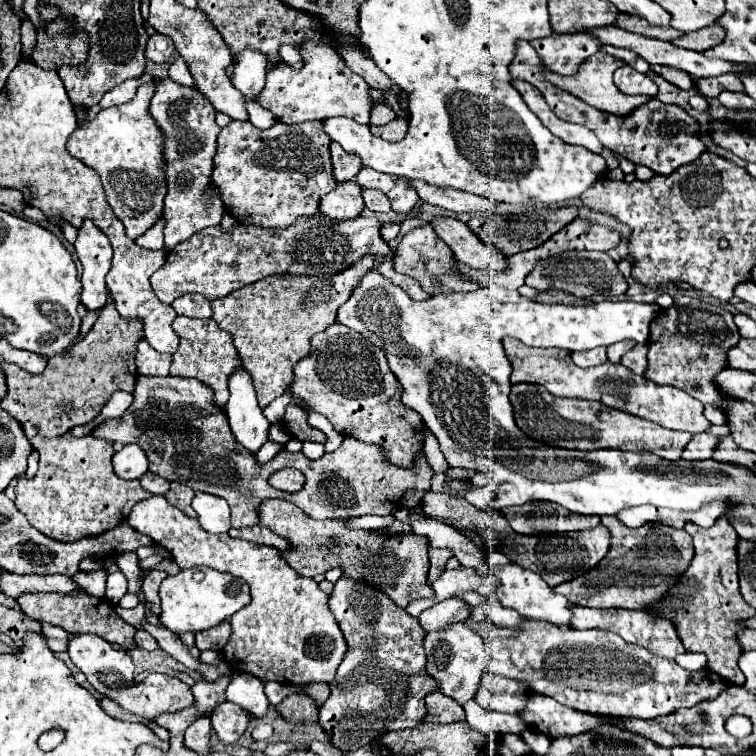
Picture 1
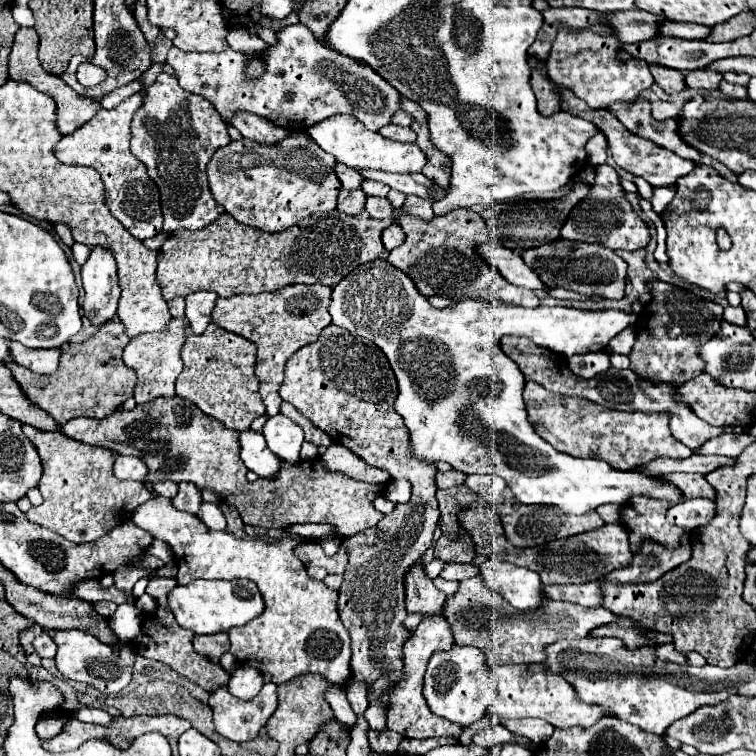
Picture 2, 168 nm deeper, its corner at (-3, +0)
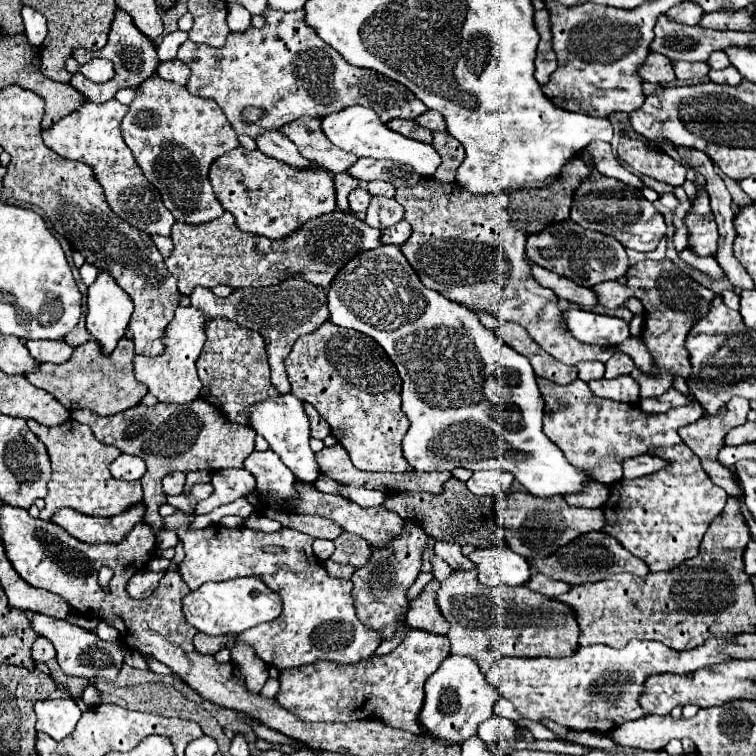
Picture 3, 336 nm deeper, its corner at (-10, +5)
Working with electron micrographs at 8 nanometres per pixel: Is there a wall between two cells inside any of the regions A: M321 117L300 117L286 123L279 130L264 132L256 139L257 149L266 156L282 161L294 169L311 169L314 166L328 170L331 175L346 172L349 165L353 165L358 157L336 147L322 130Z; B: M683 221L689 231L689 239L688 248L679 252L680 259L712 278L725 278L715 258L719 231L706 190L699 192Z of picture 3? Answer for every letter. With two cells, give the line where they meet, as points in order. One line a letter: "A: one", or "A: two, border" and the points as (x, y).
A: two, border (279, 130), (292, 142), (297, 151), (314, 165)
B: two, border (688, 248), (698, 255), (711, 255), (714, 257)

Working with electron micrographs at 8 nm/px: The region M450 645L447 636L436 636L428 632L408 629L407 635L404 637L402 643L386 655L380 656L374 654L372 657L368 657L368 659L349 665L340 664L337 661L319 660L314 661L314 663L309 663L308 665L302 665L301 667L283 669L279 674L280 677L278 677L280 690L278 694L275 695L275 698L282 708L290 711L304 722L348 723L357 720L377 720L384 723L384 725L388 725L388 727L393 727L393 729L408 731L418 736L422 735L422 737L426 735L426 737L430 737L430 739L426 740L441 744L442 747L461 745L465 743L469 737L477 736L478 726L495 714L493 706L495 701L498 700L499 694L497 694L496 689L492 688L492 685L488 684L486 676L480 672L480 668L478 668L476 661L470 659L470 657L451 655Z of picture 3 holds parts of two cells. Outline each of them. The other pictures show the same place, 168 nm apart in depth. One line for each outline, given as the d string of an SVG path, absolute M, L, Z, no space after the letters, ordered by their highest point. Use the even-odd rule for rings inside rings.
M408 629L406 637L404 637L402 643L396 647L396 649L390 651L386 655L373 655L364 659L363 661L356 662L354 664L340 664L337 661L330 660L319 660L314 661L314 663L309 663L308 665L302 665L301 667L291 667L289 669L283 669L278 677L280 683L280 690L275 698L280 703L281 707L290 711L292 714L299 717L300 720L309 723L324 722L324 723L348 723L357 720L377 720L388 727L393 727L393 729L399 729L403 731L408 731L409 733L414 733L418 736L422 735L421 728L417 726L417 714L420 713L421 705L423 705L425 696L425 683L430 675L434 674L438 670L440 664L444 659L449 657L450 653L450 641L447 636L436 636L435 634L430 634L428 632L421 632L416 629Z
M450 654L425 683L417 726L421 728L422 737L430 737L426 740L432 743L441 744L442 747L461 745L469 737L477 736L478 726L495 714L493 706L498 698L499 694L488 684L476 661Z

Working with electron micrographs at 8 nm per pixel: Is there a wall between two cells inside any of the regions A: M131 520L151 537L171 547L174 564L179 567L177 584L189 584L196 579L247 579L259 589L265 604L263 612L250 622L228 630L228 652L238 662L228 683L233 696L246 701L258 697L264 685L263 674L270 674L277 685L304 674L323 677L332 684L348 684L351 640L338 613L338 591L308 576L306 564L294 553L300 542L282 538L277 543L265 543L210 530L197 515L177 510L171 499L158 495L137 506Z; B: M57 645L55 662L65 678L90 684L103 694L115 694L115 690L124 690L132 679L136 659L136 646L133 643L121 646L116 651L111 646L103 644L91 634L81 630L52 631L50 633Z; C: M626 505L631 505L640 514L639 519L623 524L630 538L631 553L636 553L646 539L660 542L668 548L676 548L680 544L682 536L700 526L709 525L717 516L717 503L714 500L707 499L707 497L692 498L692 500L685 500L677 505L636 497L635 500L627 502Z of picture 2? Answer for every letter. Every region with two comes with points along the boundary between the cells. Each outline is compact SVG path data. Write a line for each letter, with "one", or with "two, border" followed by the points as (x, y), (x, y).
A: two, border (238, 665), (252, 665), (262, 675)
B: one
C: two, border (670, 505), (665, 512), (665, 517), (687, 533)

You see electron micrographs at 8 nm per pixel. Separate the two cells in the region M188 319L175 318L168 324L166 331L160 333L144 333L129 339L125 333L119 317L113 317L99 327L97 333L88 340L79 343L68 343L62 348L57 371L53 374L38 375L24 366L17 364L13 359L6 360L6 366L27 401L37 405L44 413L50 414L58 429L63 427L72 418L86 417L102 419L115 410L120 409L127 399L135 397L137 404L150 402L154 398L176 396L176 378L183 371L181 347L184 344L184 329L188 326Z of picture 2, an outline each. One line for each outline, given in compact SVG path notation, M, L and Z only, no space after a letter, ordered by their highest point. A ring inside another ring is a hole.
M113 317L111 321L102 324L88 340L64 346L57 371L53 374L34 374L13 359L6 360L5 363L27 401L50 414L60 429L72 418L105 418L120 409L127 399L134 397L137 374L133 368L126 366L122 357L129 340L119 317Z
M175 318L168 324L166 331L160 333L144 333L130 338L122 354L123 362L137 374L137 386L134 397L137 404L150 402L154 398L176 396L176 378L183 371L181 347L184 344L184 329L188 319Z

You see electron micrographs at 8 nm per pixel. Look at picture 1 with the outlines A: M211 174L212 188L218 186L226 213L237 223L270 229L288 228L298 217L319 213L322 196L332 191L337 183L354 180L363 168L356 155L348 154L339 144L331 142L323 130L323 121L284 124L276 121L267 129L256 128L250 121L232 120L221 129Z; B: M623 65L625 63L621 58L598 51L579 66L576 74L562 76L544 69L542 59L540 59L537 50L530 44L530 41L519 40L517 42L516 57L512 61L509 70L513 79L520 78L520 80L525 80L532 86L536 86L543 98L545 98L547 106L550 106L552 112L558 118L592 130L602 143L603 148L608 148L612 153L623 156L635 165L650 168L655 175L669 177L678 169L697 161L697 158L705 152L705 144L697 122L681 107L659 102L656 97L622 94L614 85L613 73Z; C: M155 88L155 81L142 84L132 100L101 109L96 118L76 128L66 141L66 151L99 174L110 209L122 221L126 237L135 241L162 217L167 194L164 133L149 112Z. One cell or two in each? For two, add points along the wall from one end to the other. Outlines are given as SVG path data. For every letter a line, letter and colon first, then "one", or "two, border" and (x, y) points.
A: two, border (331, 142), (328, 149), (333, 177), (337, 182)
B: two, border (544, 69), (544, 76), (555, 85), (610, 113), (629, 114), (651, 98)
C: one

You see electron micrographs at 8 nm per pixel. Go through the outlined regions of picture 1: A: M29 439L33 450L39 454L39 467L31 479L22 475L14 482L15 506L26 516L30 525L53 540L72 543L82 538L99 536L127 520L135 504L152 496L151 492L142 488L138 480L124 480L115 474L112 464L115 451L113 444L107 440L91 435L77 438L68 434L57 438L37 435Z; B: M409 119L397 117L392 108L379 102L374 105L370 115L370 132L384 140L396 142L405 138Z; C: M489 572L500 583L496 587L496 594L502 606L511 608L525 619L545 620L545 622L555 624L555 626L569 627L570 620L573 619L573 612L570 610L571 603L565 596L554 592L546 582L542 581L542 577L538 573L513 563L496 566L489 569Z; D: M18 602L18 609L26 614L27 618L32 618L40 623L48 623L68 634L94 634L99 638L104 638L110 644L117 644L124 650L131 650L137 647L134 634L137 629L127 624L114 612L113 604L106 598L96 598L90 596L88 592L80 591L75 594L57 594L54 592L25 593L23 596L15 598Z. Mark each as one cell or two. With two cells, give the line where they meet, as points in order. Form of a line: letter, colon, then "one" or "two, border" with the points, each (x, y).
A: one
B: two, border (396, 116), (387, 123), (370, 125)
C: one
D: one

